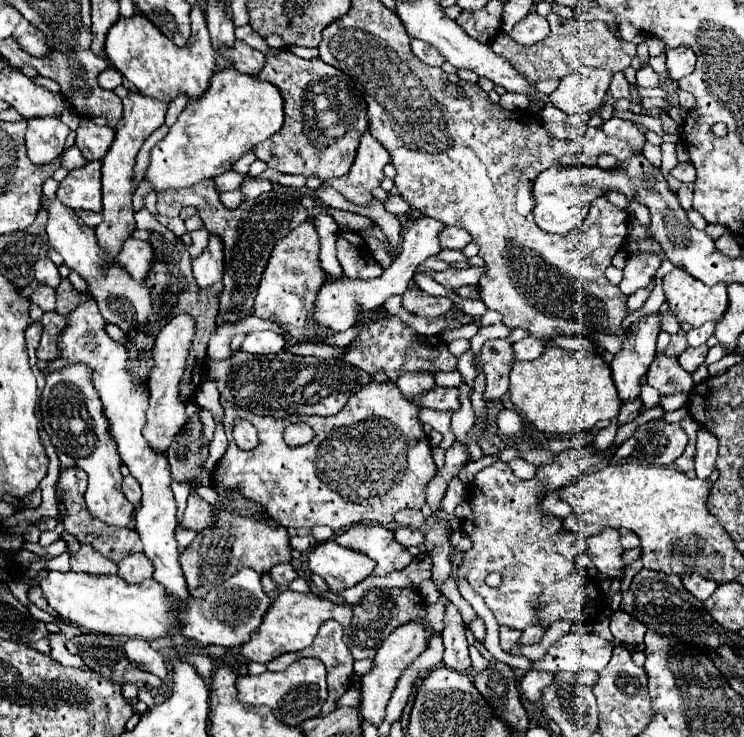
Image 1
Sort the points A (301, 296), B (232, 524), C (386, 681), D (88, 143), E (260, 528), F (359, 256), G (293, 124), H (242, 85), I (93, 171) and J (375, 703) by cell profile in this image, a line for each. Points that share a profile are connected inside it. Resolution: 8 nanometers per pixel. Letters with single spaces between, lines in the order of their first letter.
A
B E
C J
D
F
G
H
I

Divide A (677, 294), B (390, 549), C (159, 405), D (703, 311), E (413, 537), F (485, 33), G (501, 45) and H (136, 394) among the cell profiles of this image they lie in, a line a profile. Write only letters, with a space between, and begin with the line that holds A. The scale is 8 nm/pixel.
A D
B
C
E
F
G
H

